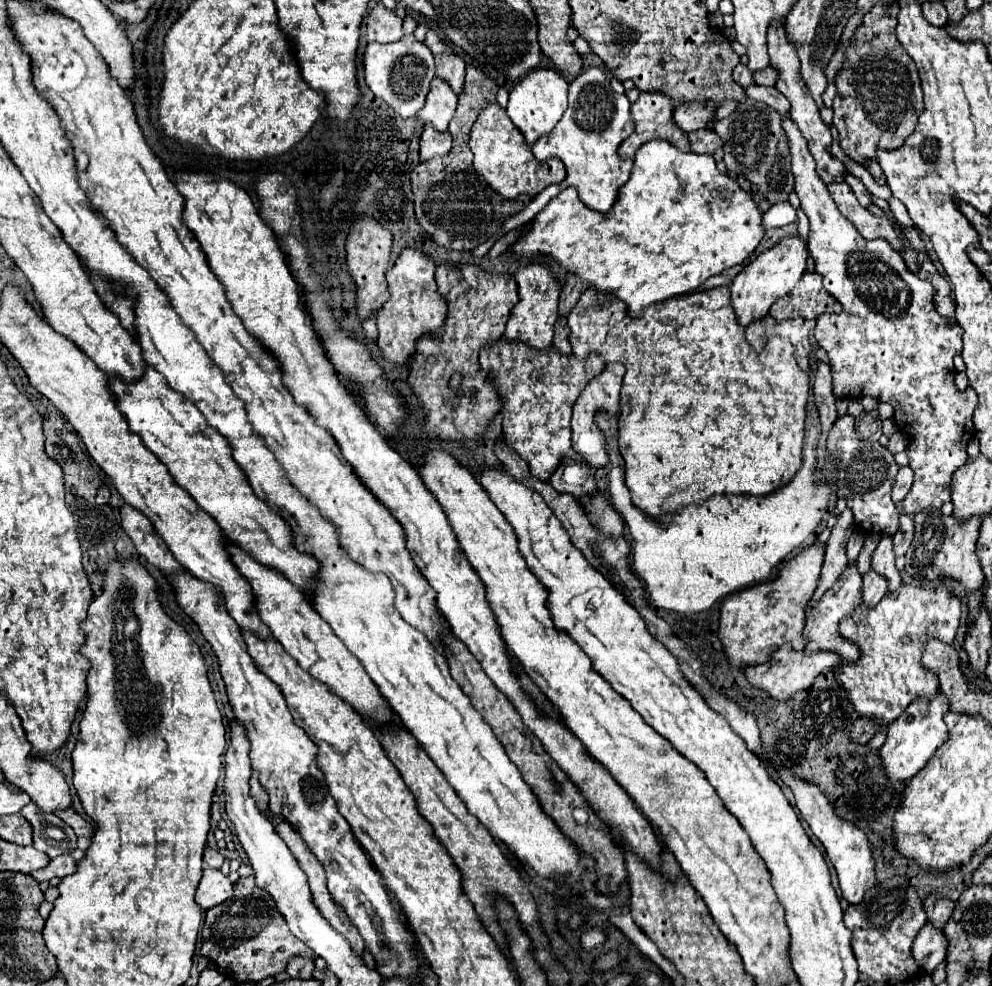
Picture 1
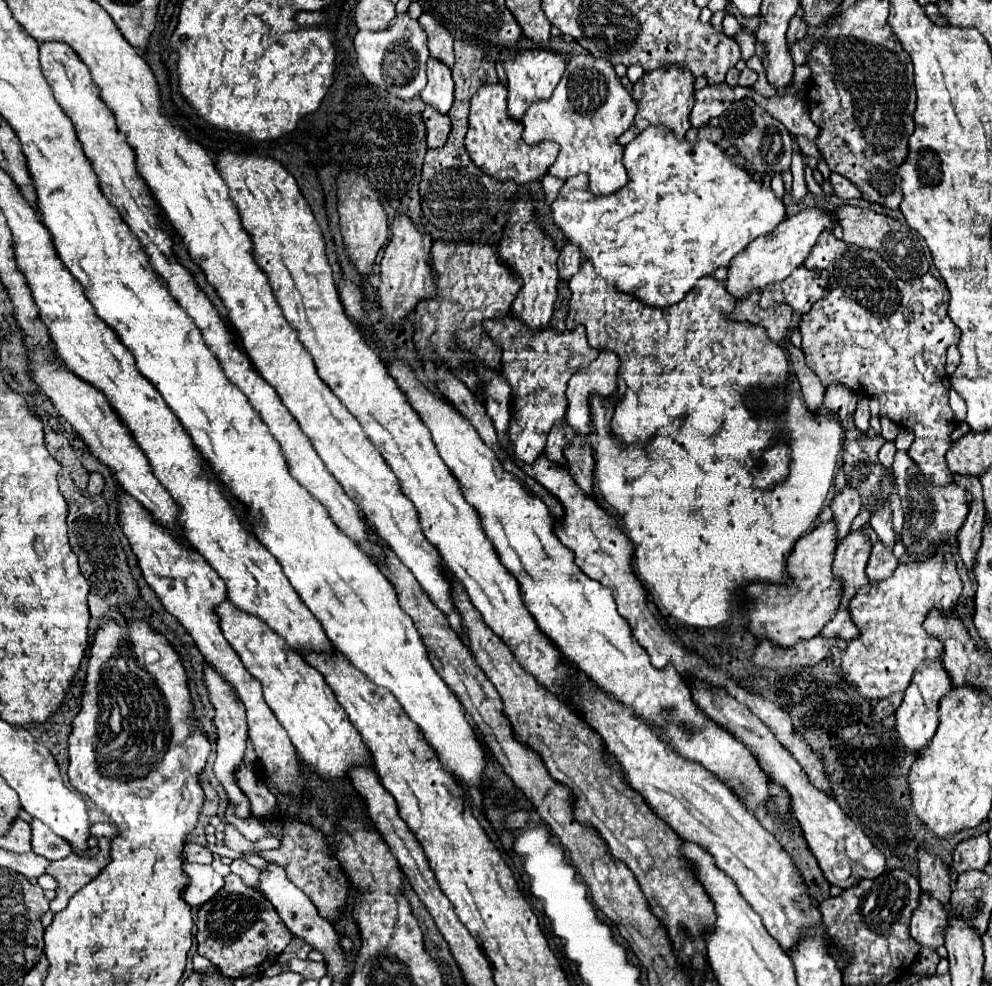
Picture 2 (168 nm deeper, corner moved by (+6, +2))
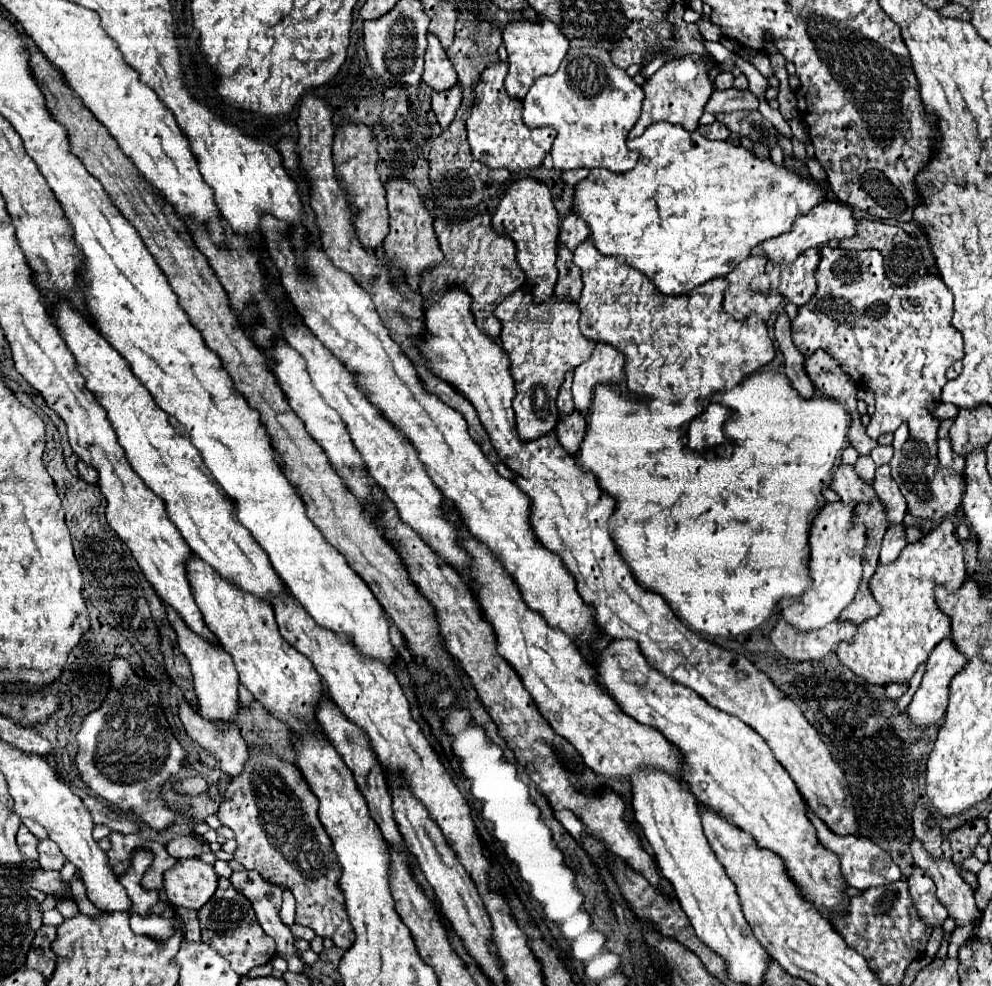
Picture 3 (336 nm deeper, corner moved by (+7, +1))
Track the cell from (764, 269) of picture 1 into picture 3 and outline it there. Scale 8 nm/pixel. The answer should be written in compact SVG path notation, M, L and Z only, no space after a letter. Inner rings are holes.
M825 199L819 205L815 205L807 215L797 217L791 233L775 237L773 241L765 241L765 245L757 245L751 251L751 255L765 255L773 263L791 265L795 261L795 257L799 257L801 253L805 253L811 247L821 247L821 245L829 243L831 239L845 239L845 237L853 237L853 235L855 235L855 219L853 219L849 207L843 203L837 203L833 199Z

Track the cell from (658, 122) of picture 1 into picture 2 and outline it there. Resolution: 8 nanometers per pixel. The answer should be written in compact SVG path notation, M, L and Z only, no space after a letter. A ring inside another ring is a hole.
M670 66L670 68L658 68L654 72L646 72L632 88L632 96L638 102L638 114L636 114L636 124L632 124L628 128L626 134L620 136L620 144L626 146L628 142L632 142L642 130L646 130L648 126L662 122L664 126L668 126L676 138L684 138L686 132L690 130L690 108L694 106L694 76L688 68L678 68L678 66Z

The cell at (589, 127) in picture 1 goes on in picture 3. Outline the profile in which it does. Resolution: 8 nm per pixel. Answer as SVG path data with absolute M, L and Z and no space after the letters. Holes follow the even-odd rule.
M589 45L569 49L555 75L539 77L523 101L523 123L529 129L553 127L557 131L551 147L553 165L559 171L603 167L627 173L637 165L639 153L627 149L627 133L641 115L641 87L609 59L601 47Z

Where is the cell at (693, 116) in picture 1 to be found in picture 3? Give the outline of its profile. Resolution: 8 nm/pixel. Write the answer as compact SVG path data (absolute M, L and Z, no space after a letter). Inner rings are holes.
M735 87L729 89L715 89L705 105L707 113L733 113L739 109L757 109L759 107L759 99L755 93L751 93L749 89L741 91Z

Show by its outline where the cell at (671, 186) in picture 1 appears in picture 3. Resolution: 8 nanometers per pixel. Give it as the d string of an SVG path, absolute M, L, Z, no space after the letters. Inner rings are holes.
M653 123L645 129L645 133L641 137L627 140L629 150L636 150L640 153L639 160L635 169L629 173L609 173L605 169L593 169L589 173L589 177L585 177L583 181L579 181L573 189L573 213L577 217L581 217L589 229L591 229L591 239L595 243L595 247L599 249L601 255L605 257L623 257L627 265L633 265L637 271L641 271L645 277L653 277L653 285L659 291L659 297L667 299L667 297L677 297L683 295L699 285L703 285L709 279L715 277L725 277L729 271L733 271L743 259L749 257L751 249L761 245L767 239L779 237L783 233L791 231L791 225L795 223L797 215L805 215L809 209L813 209L817 203L823 201L823 191L805 183L799 175L789 173L785 167L777 167L771 161L763 161L759 157L755 157L751 151L747 151L745 147L733 145L731 141L711 141L701 137L697 131L685 131L681 125L673 125L673 123Z

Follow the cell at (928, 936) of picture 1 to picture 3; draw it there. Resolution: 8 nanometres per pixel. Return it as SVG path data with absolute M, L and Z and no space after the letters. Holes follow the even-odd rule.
M915 869L915 873L907 879L909 883L909 895L913 901L913 907L917 909L919 917L929 925L929 927L939 927L943 921L949 917L945 913L945 907L937 901L935 897L935 885L931 877L923 869Z

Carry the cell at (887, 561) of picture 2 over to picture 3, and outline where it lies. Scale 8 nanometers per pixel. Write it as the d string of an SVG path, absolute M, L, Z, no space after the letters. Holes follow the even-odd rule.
M889 525L887 533L883 537L883 545L881 545L879 565L893 563L905 545L907 545L905 543L905 525Z

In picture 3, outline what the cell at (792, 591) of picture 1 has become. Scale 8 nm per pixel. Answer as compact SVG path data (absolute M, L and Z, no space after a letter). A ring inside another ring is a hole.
M827 503L823 511L813 519L809 533L809 575L811 587L791 599L783 599L779 605L783 621L793 629L807 633L813 629L823 629L833 623L839 613L853 601L855 591L861 581L861 555L865 547L865 527L853 525L853 505Z

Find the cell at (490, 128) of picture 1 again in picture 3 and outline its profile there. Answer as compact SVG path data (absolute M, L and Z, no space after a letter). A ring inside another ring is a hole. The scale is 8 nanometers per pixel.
M493 63L483 73L475 87L475 103L471 117L467 119L467 139L473 157L489 169L509 169L511 173L523 173L537 169L545 155L551 151L555 133L549 127L527 129L521 121L521 101L513 101L503 87L507 75L507 63Z

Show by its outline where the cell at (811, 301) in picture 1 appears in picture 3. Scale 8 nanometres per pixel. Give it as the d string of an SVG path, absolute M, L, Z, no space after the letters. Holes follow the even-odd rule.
M809 249L797 257L791 265L773 265L767 262L765 274L768 274L771 290L776 290L785 297L785 301L801 307L805 305L817 289L815 273L819 265L819 249Z

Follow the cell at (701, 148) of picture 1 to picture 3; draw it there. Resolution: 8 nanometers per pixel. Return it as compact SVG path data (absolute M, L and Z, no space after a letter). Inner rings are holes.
M715 121L715 123L711 123L711 125L699 125L699 129L697 129L703 137L709 137L709 139L729 139L729 129L723 125L723 123L719 123L719 121Z

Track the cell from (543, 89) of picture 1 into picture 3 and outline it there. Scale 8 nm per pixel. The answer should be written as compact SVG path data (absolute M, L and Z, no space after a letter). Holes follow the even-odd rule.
M543 17L539 23L533 23L529 19L509 23L503 29L503 45L507 47L507 53L509 53L509 73L505 77L505 89L509 97L519 101L525 99L529 87L535 83L537 77L553 75L569 51L569 41L563 37L557 25L553 25L553 21Z

